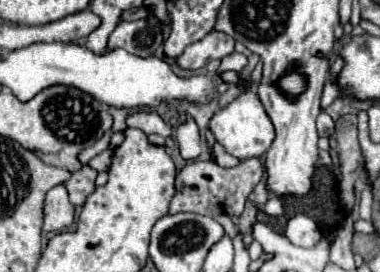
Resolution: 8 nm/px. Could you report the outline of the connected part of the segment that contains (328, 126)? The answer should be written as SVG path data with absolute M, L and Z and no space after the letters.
M322 110L320 116L318 116L318 134L328 138L332 132L334 132L334 120L330 118L330 114L326 114L326 112Z

